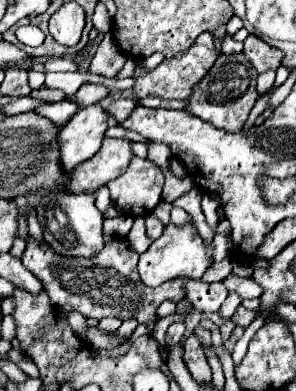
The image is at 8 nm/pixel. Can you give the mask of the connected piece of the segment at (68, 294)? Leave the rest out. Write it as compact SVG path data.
M105 234L105 248L95 258L57 256L55 252L51 252L49 246L41 246L37 240L29 238L21 262L45 284L47 296L59 308L79 310L85 318L105 318L105 316L115 316L121 320L133 318L139 324L153 326L157 322L155 310L159 308L159 304L167 298L179 302L181 298L185 298L185 294L181 280L169 280L159 288L149 288L141 284L137 272L137 258L139 254L129 246L129 242L123 236Z

